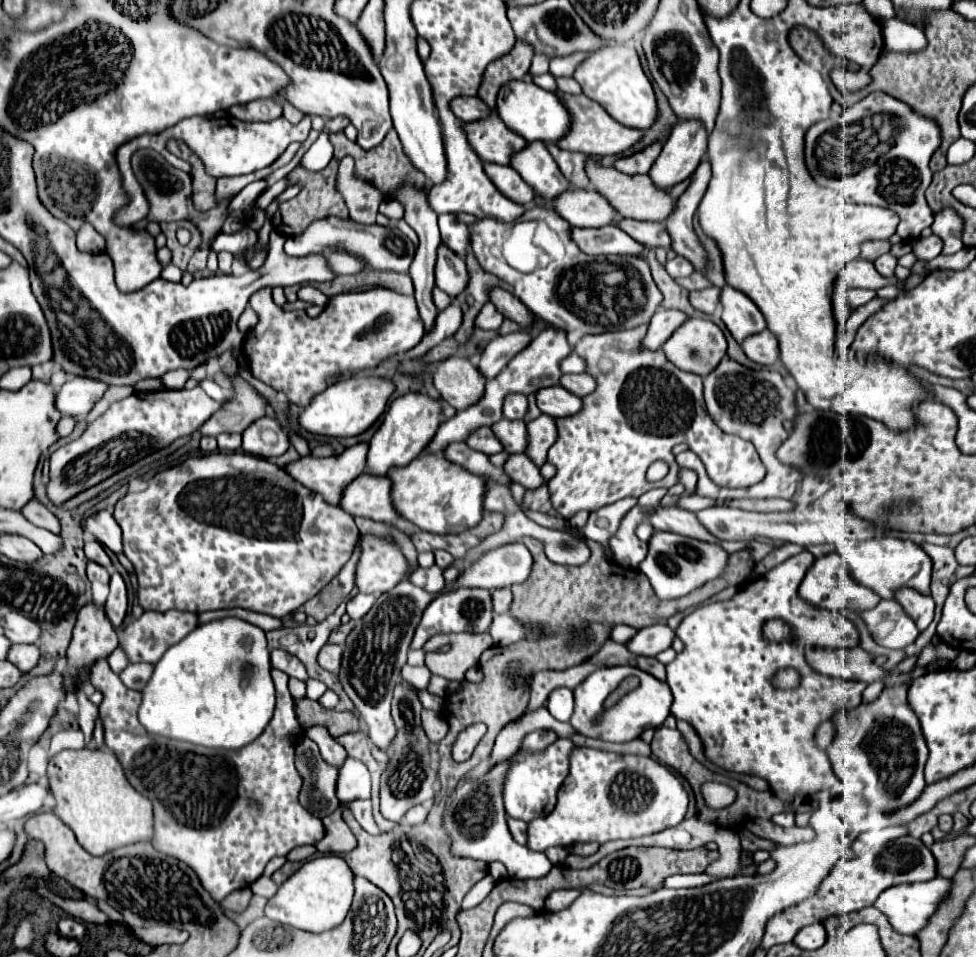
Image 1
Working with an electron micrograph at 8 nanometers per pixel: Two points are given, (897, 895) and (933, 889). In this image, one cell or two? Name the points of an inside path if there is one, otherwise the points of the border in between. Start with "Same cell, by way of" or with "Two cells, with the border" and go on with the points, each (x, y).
Same cell, by way of (898, 894)

